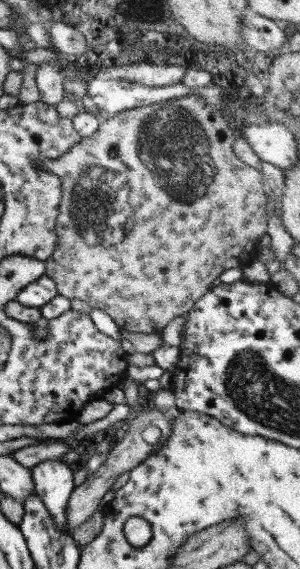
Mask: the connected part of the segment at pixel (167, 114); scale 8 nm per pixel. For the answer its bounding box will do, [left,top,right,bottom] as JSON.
[33,94,268,334]

